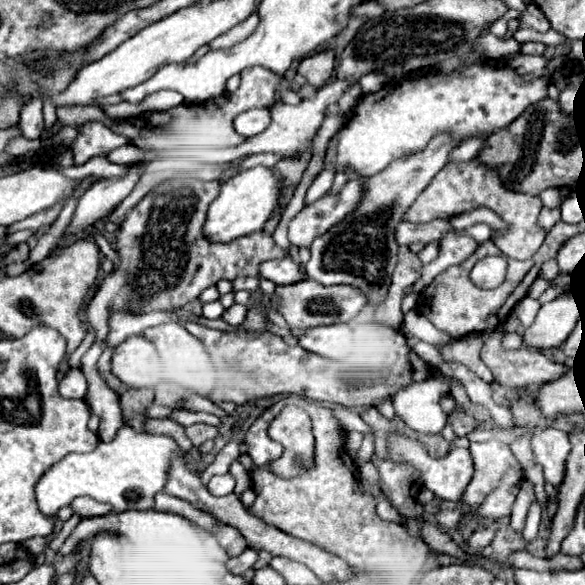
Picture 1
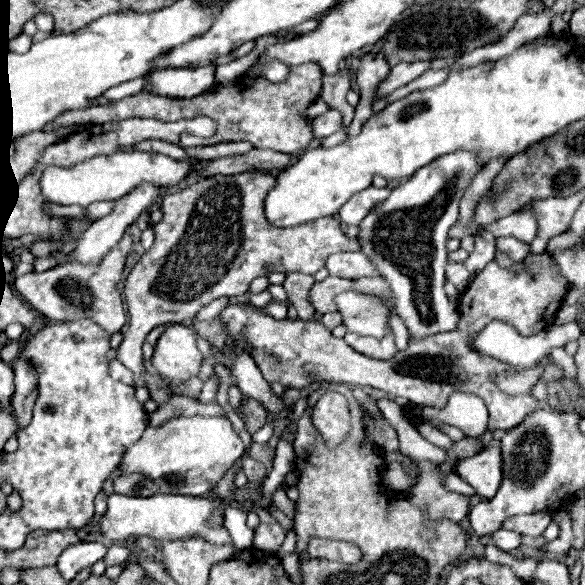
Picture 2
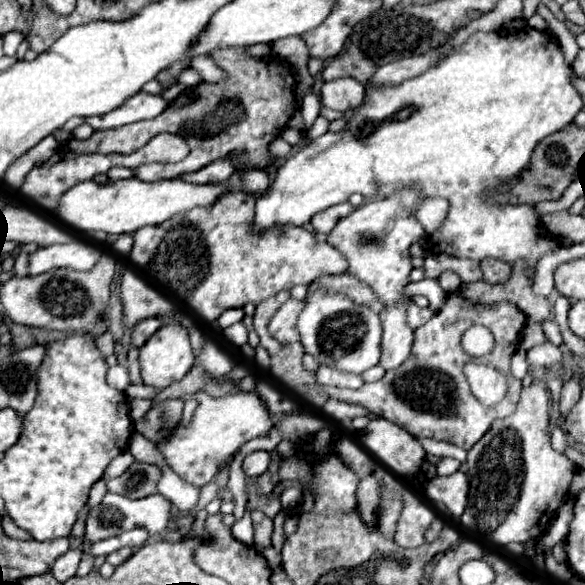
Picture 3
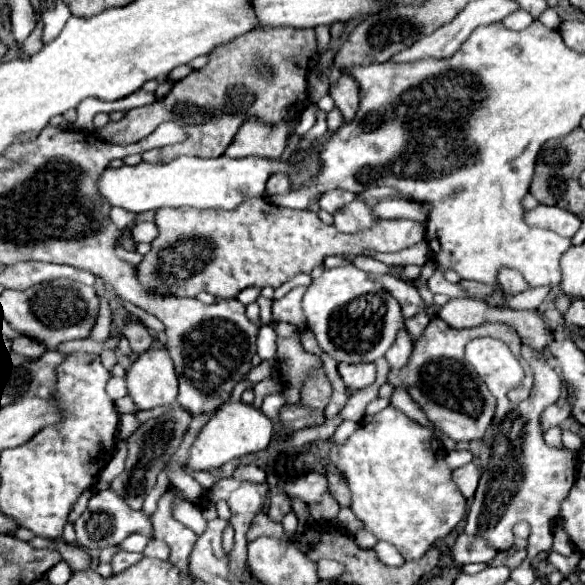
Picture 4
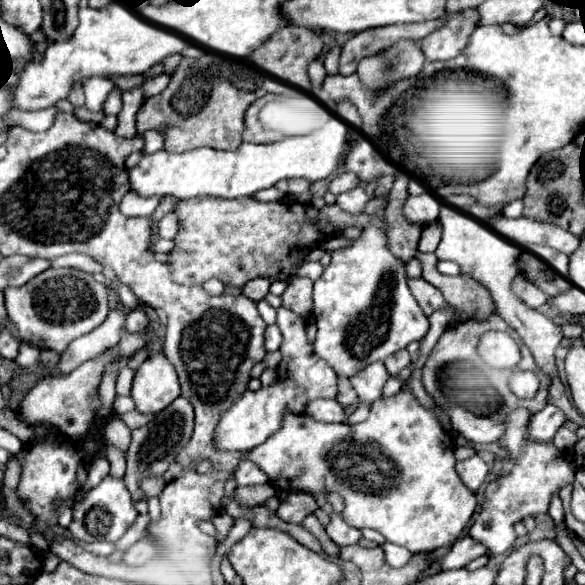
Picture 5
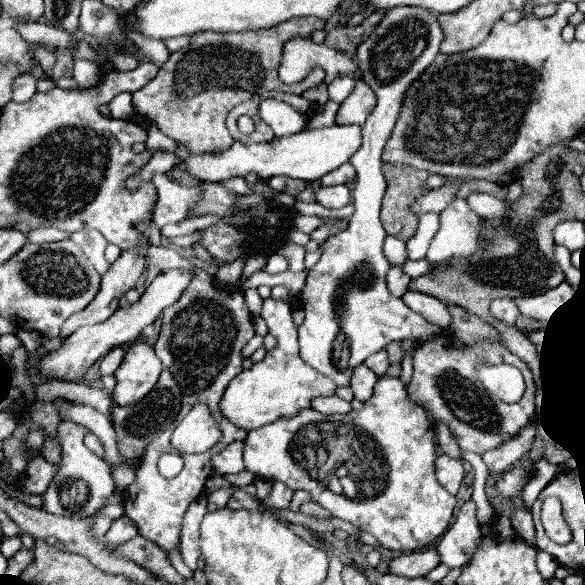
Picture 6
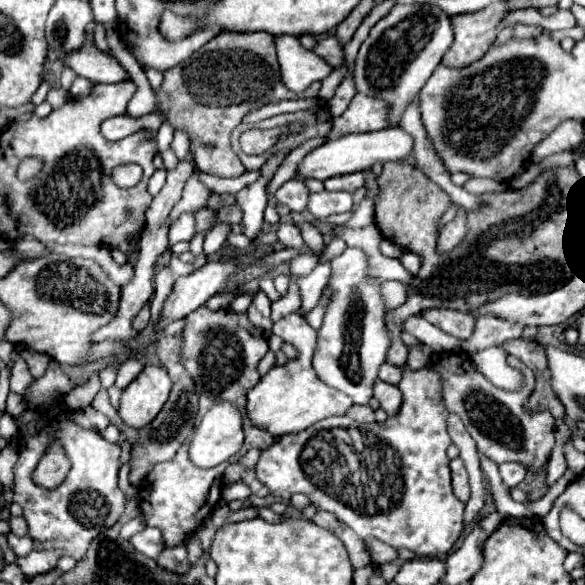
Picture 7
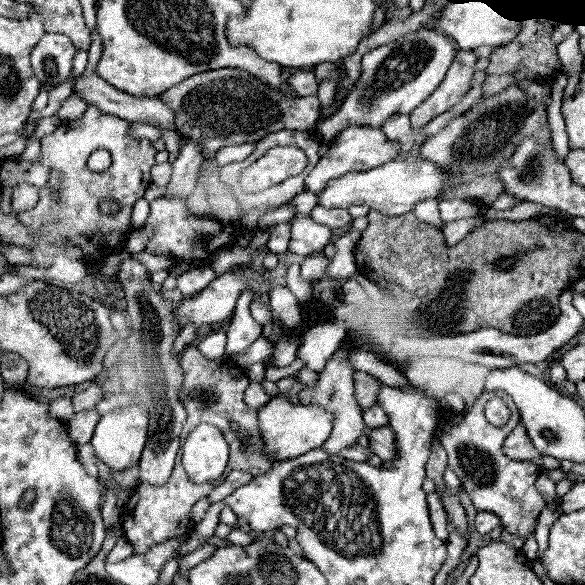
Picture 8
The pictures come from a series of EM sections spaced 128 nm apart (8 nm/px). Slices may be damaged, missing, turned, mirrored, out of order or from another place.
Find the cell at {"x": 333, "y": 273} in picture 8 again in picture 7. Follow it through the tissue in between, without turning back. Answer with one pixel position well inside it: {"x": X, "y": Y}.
{"x": 336, "y": 247}

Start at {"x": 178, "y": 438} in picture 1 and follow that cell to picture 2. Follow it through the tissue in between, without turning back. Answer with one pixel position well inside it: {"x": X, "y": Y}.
{"x": 177, "y": 405}

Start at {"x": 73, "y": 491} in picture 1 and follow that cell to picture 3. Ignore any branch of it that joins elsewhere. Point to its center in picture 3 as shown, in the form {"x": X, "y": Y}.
{"x": 198, "y": 450}

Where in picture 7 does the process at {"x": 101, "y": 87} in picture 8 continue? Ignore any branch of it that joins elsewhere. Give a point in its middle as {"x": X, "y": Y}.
{"x": 88, "y": 62}

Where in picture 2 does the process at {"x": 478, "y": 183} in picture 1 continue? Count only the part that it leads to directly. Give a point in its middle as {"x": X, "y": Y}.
{"x": 578, "y": 265}

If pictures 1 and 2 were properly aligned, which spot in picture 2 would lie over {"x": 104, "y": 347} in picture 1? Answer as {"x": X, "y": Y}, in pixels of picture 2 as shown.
{"x": 146, "y": 332}

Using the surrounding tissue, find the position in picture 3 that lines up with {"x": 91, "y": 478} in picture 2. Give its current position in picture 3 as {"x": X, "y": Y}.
{"x": 80, "y": 484}

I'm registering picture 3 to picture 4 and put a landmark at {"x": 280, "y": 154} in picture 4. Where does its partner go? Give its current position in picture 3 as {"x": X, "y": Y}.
{"x": 274, "y": 164}

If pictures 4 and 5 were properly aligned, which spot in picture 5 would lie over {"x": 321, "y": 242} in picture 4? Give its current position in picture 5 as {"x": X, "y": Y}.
{"x": 327, "y": 233}

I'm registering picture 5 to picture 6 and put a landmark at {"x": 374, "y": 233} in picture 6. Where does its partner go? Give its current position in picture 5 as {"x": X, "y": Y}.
{"x": 387, "y": 233}

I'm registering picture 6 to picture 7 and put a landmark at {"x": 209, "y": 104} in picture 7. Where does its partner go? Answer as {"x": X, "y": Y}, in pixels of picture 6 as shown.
{"x": 209, "y": 91}

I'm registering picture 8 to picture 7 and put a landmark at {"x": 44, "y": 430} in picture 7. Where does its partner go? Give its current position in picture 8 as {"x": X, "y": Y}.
{"x": 24, "y": 459}

